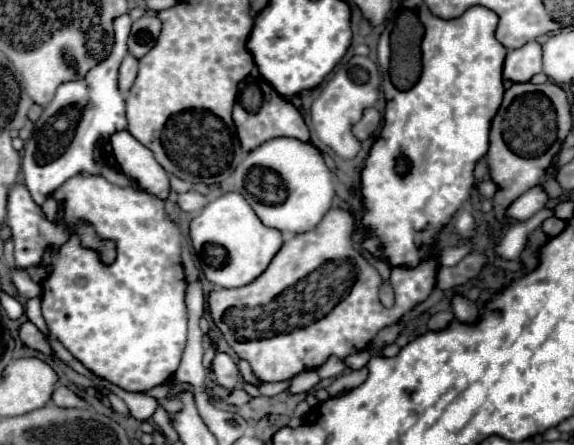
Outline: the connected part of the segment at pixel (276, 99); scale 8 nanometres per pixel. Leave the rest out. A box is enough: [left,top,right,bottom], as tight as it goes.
[234,80,310,152]

